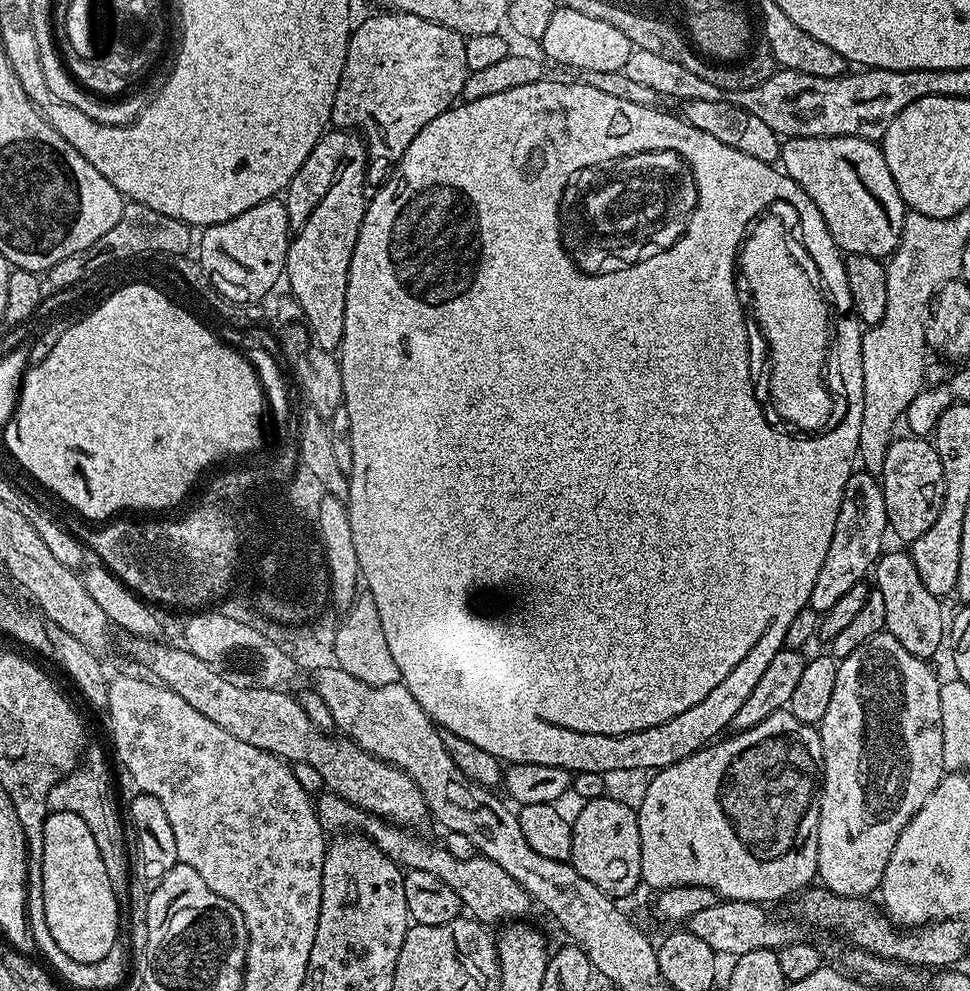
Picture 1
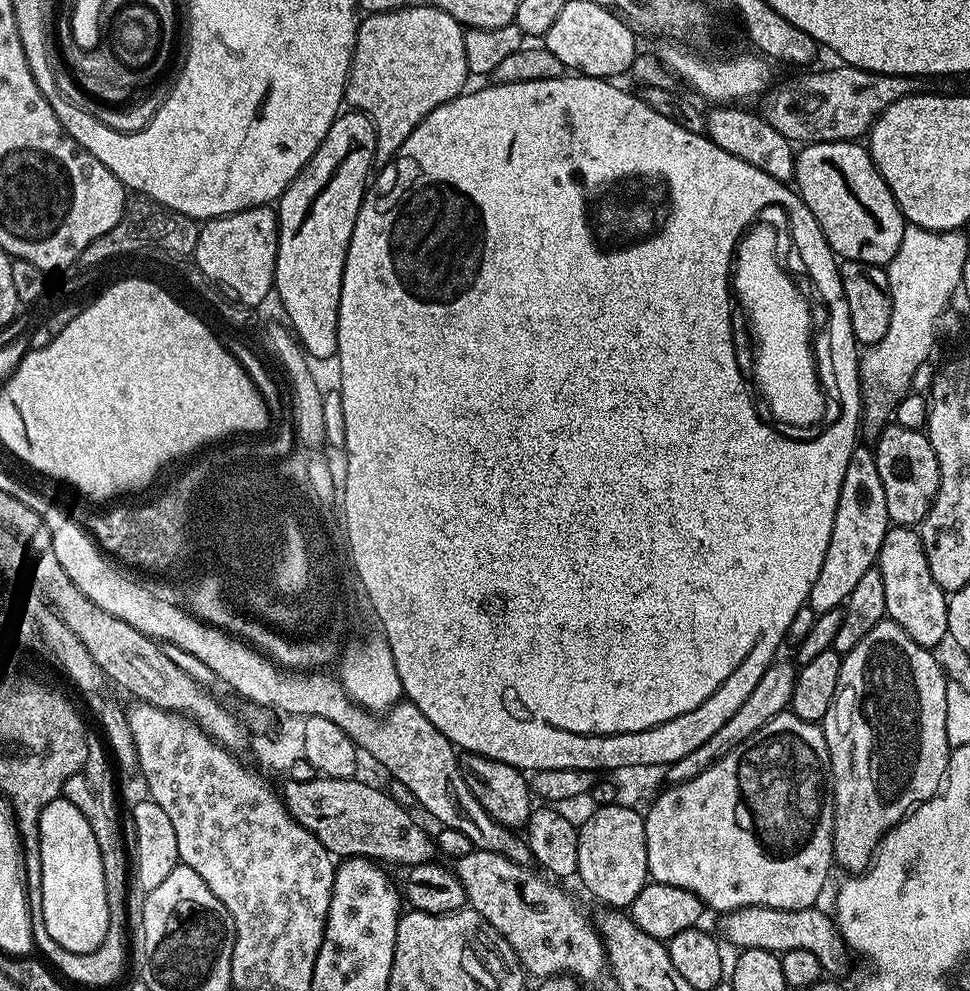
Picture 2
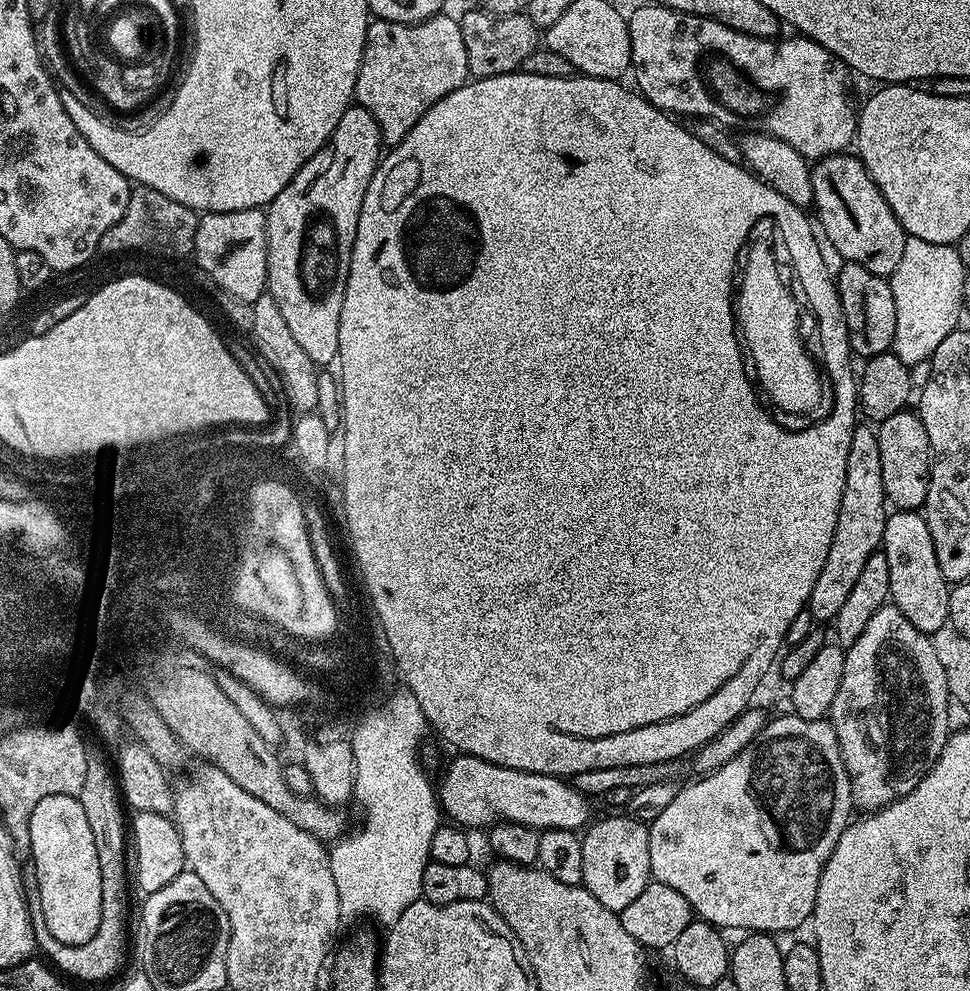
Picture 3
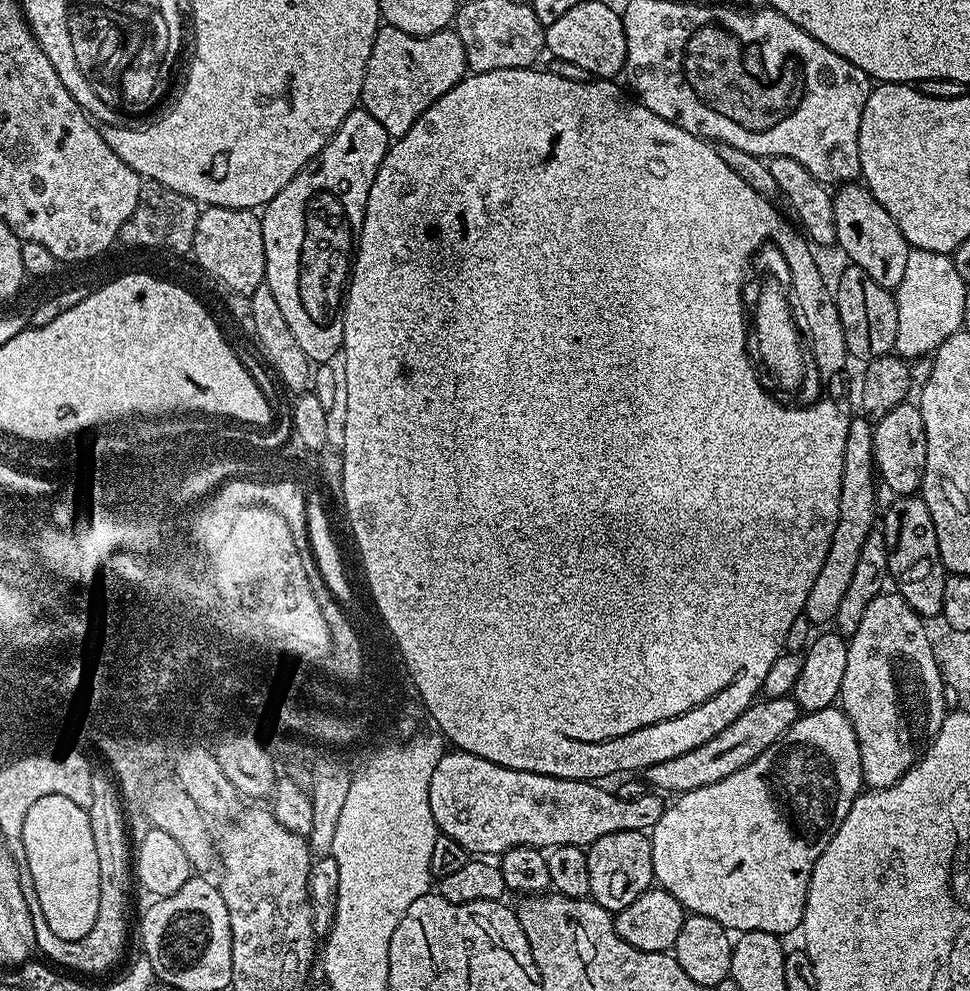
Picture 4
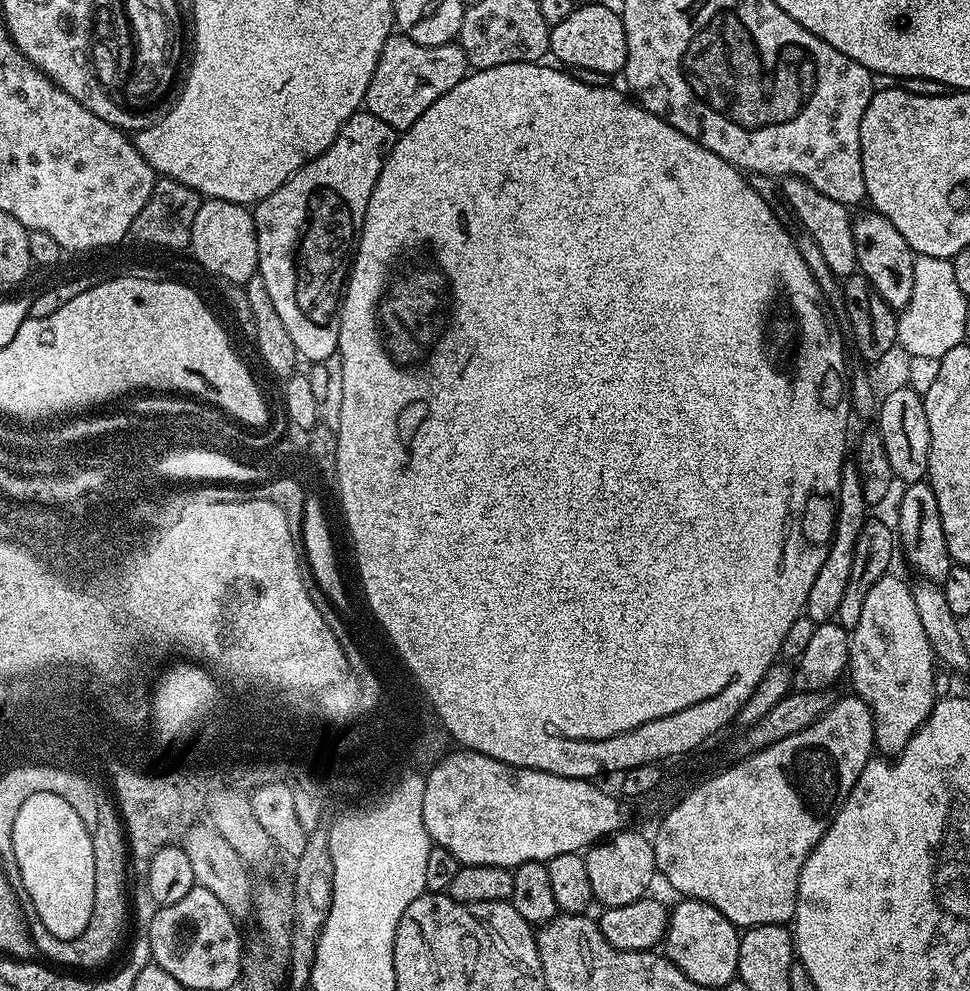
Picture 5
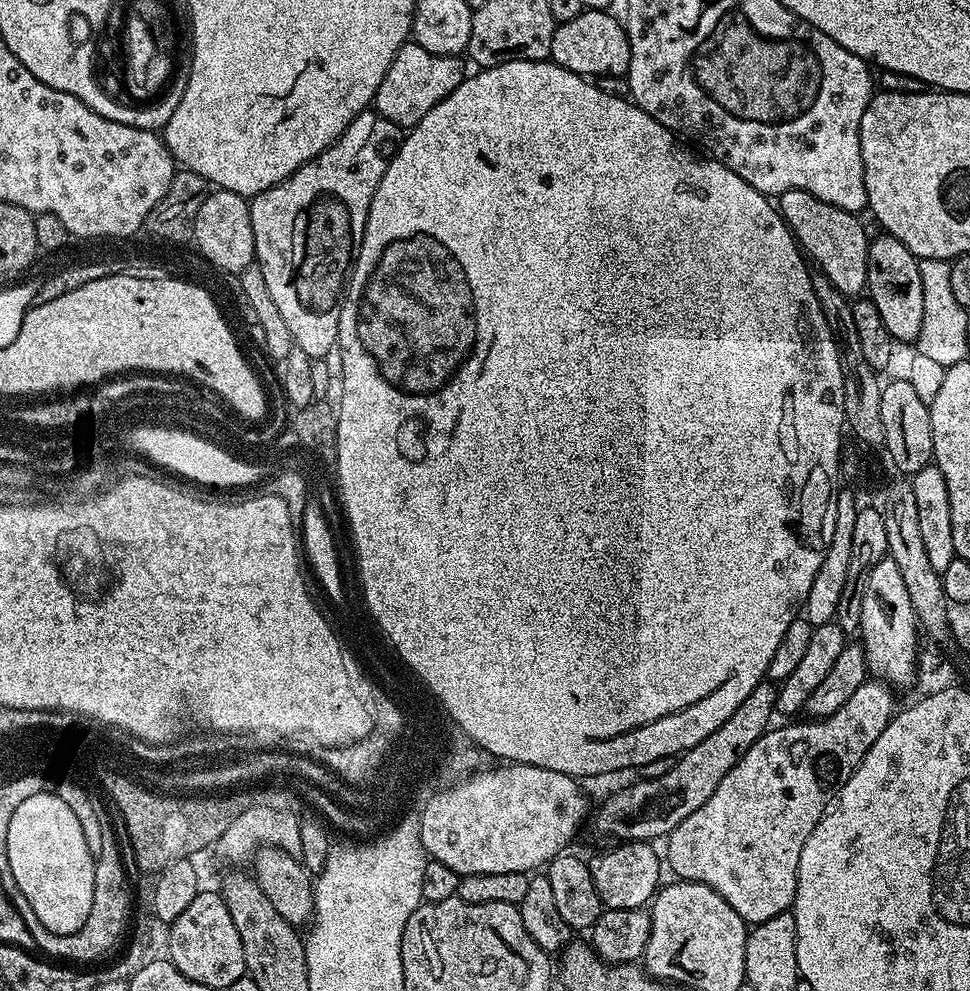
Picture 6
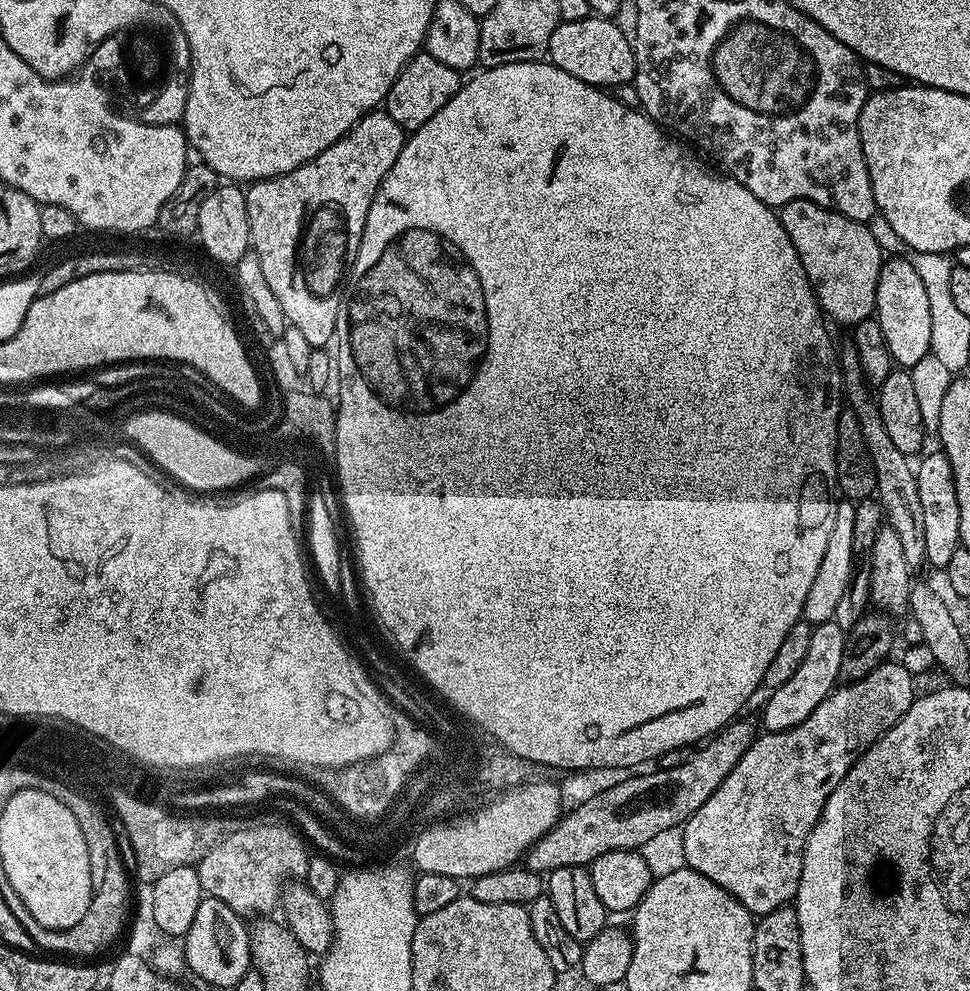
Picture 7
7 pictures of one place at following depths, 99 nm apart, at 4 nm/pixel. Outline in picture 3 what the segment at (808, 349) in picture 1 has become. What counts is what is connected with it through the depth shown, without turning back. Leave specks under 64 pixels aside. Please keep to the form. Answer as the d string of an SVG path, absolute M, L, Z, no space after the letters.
M764 240L751 244L747 245L746 255L742 260L744 277L741 280L739 277L738 299L734 304L743 347L750 357L758 384L760 379L759 387L762 392L764 387L765 394L784 412L808 412L820 404L821 373L818 371L817 361L816 364L812 361L812 356L804 349L804 340L800 337L800 308L780 277L780 268L776 265L776 256L772 253L771 246Z

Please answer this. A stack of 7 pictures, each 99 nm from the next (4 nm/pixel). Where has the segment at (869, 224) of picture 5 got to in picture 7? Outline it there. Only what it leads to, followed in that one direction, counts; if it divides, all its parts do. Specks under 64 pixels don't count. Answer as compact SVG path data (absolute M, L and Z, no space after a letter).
M885 259L878 274L878 294L874 319L882 326L882 335L890 350L893 361L901 369L909 370L916 362L926 358L932 350L930 346L930 302L922 287L922 277L914 271L911 259Z

